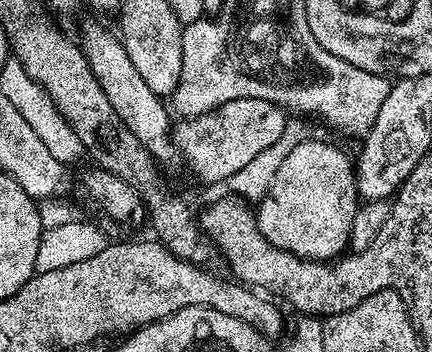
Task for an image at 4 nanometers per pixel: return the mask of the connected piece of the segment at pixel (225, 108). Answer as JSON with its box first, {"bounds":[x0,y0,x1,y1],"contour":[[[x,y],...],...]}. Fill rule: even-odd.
{"bounds":[172,97,287,184],"contour":[[[239,97],[238,100],[227,101],[210,113],[181,119],[181,123],[173,127],[172,144],[200,181],[206,184],[225,183],[256,158],[257,154],[276,143],[287,121],[284,108],[274,105],[272,101],[260,97]]]}

